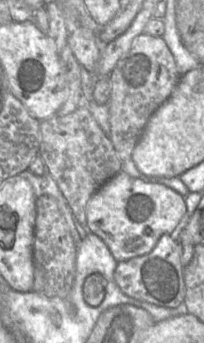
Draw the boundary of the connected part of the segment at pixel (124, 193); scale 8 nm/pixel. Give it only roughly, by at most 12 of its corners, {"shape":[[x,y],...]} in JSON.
{"shape":[[124,172],[93,194],[87,229],[117,262],[187,219],[182,195]]}

